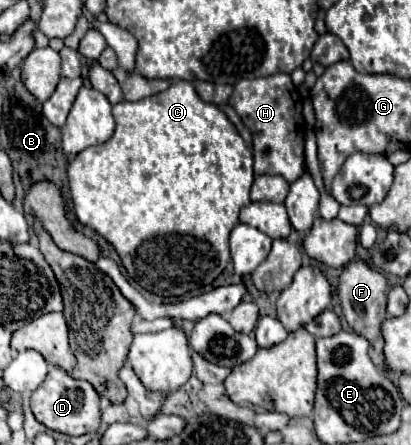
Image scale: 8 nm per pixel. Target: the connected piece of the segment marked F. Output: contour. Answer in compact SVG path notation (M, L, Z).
M364 260L358 262L350 262L344 266L344 272L340 274L340 284L338 284L338 296L340 296L340 304L342 304L342 312L344 318L348 322L348 326L364 336L370 342L370 358L378 368L384 368L384 354L382 354L382 346L384 346L384 338L380 334L380 322L386 318L386 276L376 270L374 266L370 266Z

